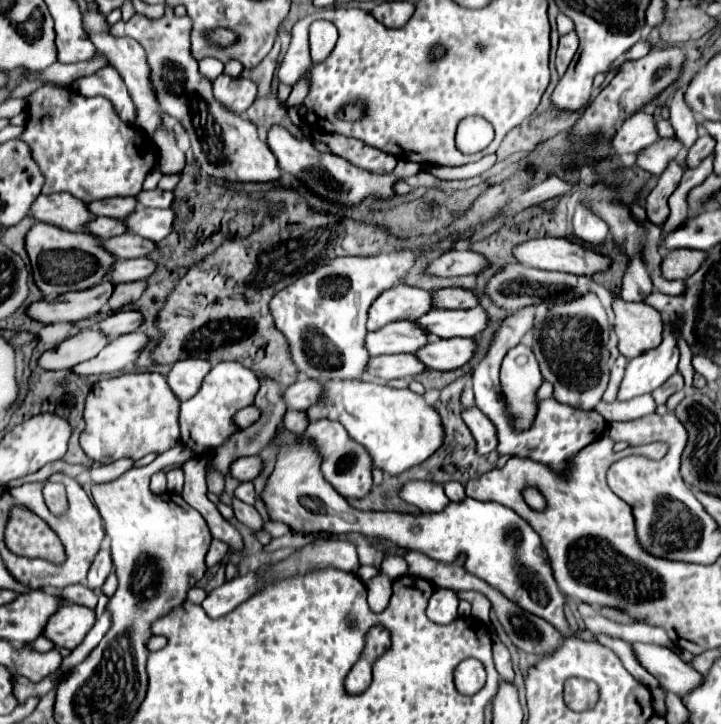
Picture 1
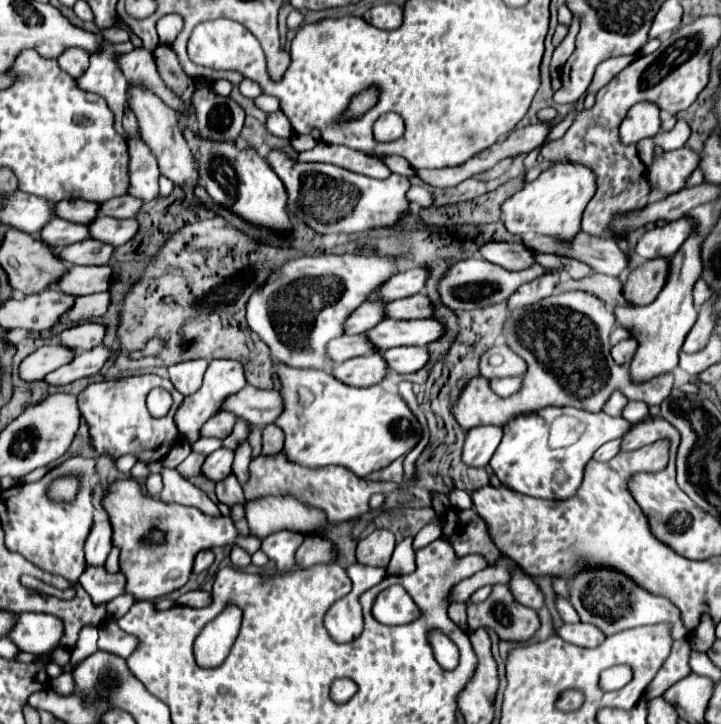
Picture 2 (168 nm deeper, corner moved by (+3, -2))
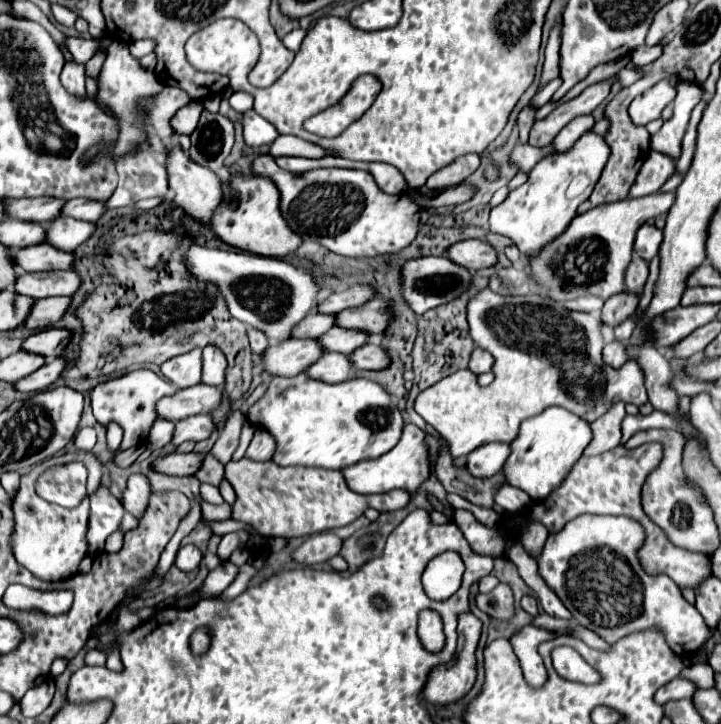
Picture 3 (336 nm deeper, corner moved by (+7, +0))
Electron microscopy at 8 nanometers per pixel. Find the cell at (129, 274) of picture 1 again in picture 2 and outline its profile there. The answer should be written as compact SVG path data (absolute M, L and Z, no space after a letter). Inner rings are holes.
M71 266L69 274L57 284L65 294L85 296L105 292L113 284L111 266Z

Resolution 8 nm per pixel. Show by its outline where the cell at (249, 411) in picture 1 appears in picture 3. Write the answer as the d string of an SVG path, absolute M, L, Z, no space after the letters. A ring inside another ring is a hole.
M207 414L183 418L183 420L175 422L175 430L173 430L171 444L179 446L179 444L185 442L185 440L193 440L193 442L205 440L205 438L209 438L209 434L213 432L213 428L215 428L215 424L213 424L211 416L207 416Z

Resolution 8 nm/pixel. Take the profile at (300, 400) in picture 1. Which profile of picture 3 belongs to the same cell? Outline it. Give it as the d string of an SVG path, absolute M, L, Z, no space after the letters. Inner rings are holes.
M197 384L177 390L173 396L163 396L155 404L155 412L163 420L181 420L193 414L211 414L223 398L221 388L209 384Z

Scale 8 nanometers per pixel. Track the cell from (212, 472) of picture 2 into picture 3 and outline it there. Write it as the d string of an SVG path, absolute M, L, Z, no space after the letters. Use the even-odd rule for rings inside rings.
M171 452L157 456L151 462L151 468L161 474L169 476L191 476L197 472L197 464L201 462L199 454L181 454L181 452Z

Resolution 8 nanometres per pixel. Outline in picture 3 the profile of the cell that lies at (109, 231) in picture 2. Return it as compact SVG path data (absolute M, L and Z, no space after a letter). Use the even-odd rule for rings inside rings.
M57 216L45 226L45 242L49 242L57 250L71 252L81 242L85 242L95 230L93 222L81 222L67 216Z

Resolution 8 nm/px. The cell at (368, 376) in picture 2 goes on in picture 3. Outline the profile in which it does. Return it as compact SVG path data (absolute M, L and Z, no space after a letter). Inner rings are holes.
M329 352L321 356L317 362L313 362L305 374L309 378L321 380L321 382L341 382L353 376L353 366L349 364L349 358L345 354Z

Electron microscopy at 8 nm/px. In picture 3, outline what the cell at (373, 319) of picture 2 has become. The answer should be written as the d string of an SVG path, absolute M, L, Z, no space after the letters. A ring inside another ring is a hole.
M311 312L293 328L291 338L317 338L329 328L333 328L333 316Z

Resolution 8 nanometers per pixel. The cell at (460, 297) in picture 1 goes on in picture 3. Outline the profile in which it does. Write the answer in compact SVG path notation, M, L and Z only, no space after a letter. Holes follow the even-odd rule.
M369 300L367 304L347 308L335 314L335 326L347 330L361 330L369 334L381 334L383 328L389 324L389 310L387 302L383 300Z

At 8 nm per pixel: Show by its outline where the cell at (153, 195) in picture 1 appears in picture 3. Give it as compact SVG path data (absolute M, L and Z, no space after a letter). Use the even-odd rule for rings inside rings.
M69 200L65 202L65 208L61 210L63 216L71 216L75 220L85 220L85 222L95 222L101 218L101 214L105 212L103 202L91 202L91 200Z

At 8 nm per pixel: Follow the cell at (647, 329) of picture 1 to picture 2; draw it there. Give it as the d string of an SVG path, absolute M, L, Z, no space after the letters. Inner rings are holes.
M629 334L629 338L621 340L621 342L611 350L613 360L615 360L617 364L629 364L629 362L633 360L635 352L637 352L637 344L639 344L637 338L635 338L633 334Z

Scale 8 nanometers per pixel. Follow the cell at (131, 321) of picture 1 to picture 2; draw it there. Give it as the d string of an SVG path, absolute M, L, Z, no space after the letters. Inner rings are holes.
M83 322L83 324L59 334L59 342L67 348L73 348L75 352L91 350L91 348L103 344L103 338L105 338L105 326L95 324L95 322Z

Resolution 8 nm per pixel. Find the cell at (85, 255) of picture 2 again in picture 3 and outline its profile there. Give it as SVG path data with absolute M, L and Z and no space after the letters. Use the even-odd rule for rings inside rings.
M33 244L11 254L13 264L23 272L49 272L49 270L71 270L73 254L57 252L49 244Z

